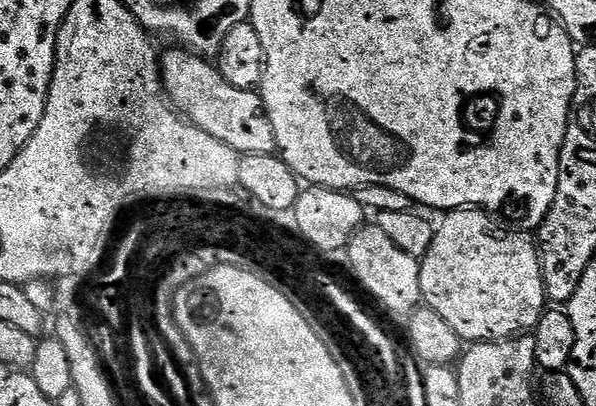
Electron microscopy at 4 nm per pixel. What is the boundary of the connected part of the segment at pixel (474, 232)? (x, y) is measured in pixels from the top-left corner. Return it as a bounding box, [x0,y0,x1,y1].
[420,209,548,344]

